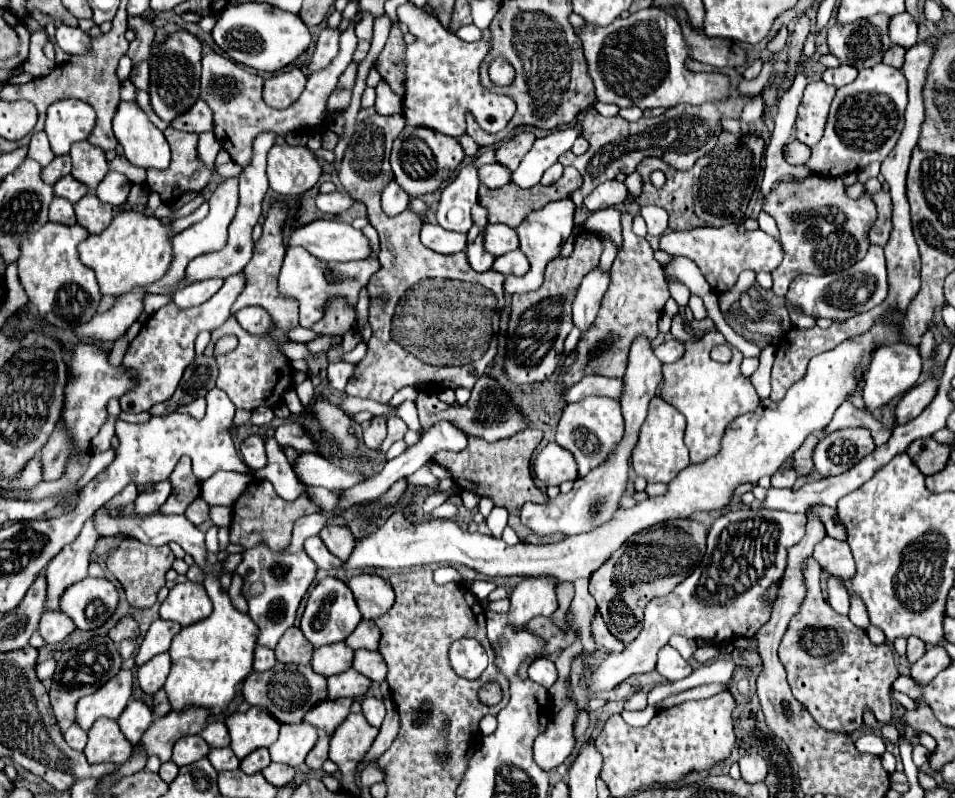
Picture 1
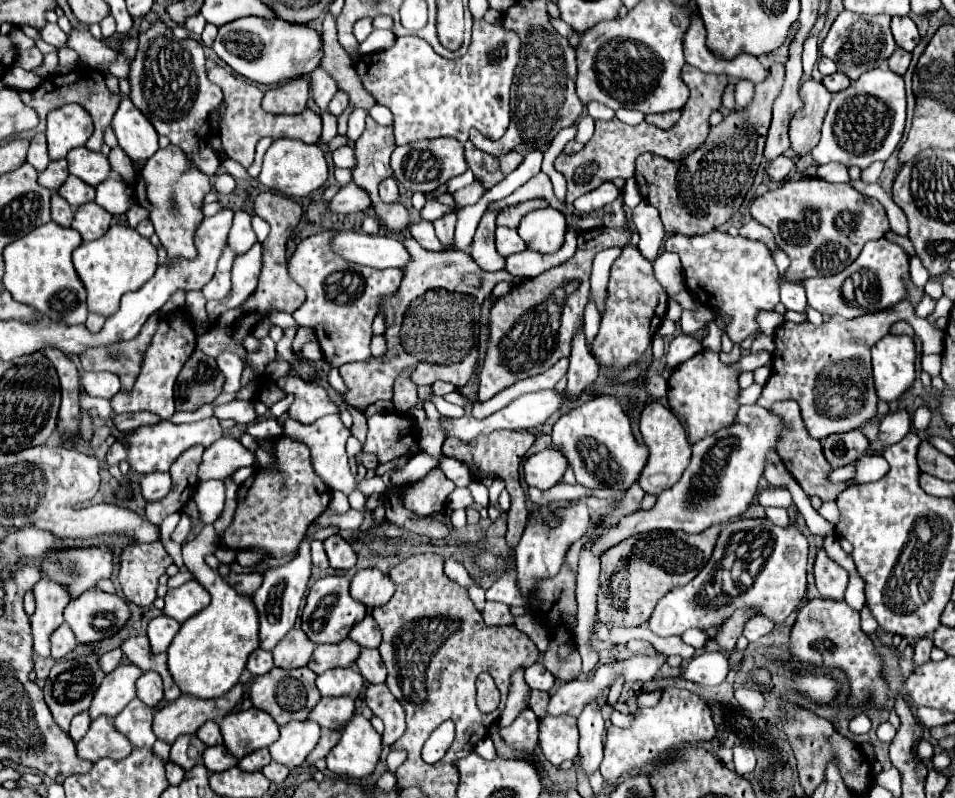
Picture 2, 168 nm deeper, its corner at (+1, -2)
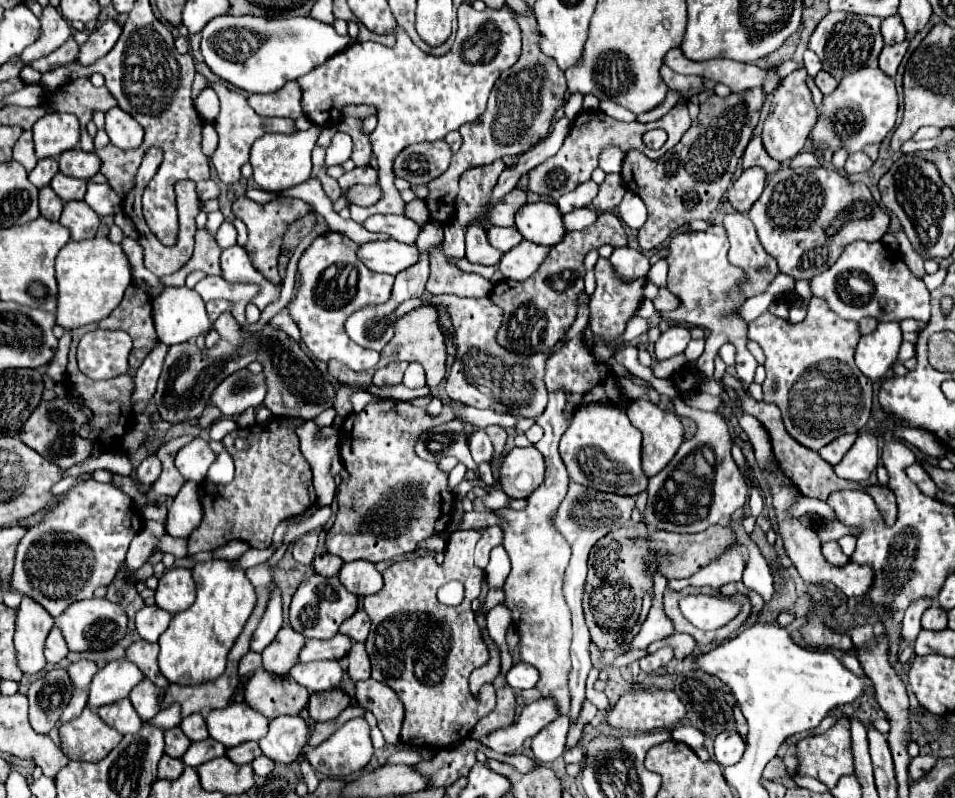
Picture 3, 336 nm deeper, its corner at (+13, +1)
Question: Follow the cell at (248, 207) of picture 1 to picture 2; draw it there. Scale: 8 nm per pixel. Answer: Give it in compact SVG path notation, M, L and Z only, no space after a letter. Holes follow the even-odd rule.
M238 210L234 214L234 224L232 224L232 250L236 250L236 254L244 254L254 242L256 234L250 224L250 214Z

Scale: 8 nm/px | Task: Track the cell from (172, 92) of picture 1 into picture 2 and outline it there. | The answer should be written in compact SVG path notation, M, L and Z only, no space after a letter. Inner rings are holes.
M156 20L146 32L138 36L138 52L130 64L130 94L132 104L152 122L158 134L168 136L170 142L184 150L190 164L206 176L216 176L220 168L220 156L208 144L210 140L210 112L220 104L222 90L214 86L206 76L204 48L196 40L196 48L184 46L184 40L174 38L172 30Z

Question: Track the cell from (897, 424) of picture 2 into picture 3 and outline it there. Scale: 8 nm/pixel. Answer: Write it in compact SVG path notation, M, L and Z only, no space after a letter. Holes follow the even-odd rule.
M864 431L858 435L856 443L834 467L836 475L850 481L864 481L878 465L878 437L874 431Z

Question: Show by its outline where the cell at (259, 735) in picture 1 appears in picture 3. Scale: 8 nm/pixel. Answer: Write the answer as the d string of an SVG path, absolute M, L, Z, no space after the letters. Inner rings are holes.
M230 703L224 709L210 711L206 725L210 737L228 749L246 741L260 741L268 731L268 719L248 703Z

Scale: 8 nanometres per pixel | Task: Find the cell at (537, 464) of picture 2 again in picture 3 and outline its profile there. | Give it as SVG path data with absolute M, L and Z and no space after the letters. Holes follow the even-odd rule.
M514 447L500 463L500 483L512 499L528 497L544 481L544 457L536 447Z

